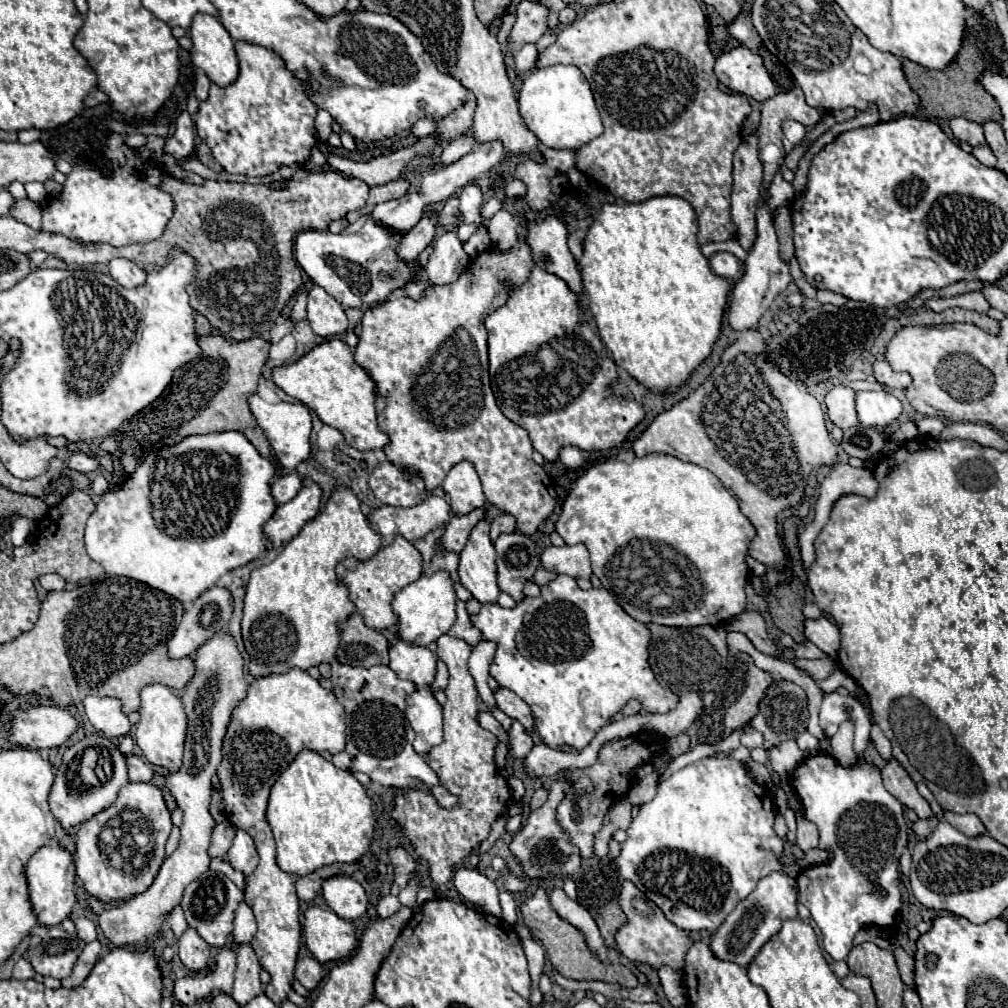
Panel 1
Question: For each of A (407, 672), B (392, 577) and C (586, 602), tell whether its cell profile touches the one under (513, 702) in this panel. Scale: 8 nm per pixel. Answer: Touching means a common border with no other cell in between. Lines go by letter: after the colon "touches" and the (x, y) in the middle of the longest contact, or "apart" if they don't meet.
A: apart
B: apart
C: touches (528, 706)

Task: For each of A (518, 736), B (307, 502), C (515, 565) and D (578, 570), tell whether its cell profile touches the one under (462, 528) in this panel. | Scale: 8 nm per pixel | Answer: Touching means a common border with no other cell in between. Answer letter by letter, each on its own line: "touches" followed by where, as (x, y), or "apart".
A: apart
B: apart
C: apart
D: apart

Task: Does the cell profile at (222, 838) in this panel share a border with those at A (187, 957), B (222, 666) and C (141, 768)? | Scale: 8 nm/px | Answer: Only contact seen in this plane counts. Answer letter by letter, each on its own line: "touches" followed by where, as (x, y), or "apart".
A: apart
B: touches (209, 842)
C: apart

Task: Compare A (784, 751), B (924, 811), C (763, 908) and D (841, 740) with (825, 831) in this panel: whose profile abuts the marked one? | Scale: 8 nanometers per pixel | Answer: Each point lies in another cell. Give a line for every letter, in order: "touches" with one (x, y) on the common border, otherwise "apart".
A: touches (796, 767)
B: touches (888, 790)
C: touches (797, 890)
D: touches (852, 747)

